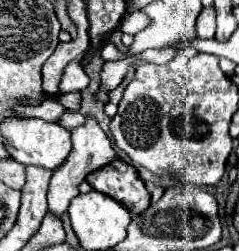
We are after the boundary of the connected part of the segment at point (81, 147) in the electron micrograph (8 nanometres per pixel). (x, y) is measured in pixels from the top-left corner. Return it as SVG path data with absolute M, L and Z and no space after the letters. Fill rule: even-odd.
M92 114L86 116L86 122L72 130L72 150L70 150L68 158L52 172L52 180L50 180L50 188L48 188L48 210L56 216L62 216L68 210L68 202L74 196L78 196L78 184L84 182L86 174L102 168L104 164L112 162L114 158L116 158L116 152L112 148L110 138L106 136L106 132L100 128L98 120Z

